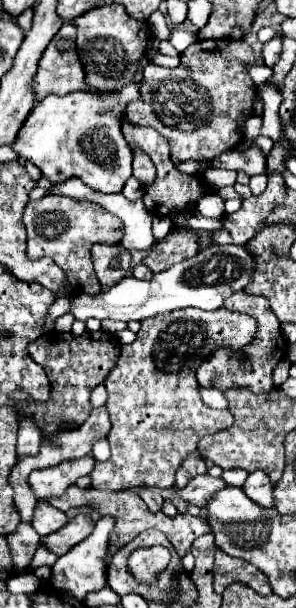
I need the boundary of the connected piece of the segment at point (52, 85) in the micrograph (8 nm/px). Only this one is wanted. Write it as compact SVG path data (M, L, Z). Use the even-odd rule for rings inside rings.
M66 22L58 34L52 38L52 42L48 44L48 48L44 50L40 64L38 64L38 72L32 80L32 90L34 90L34 104L38 104L38 100L42 100L44 96L56 94L56 96L66 96L70 92L96 92L90 88L90 84L86 84L84 80L84 66L80 64L78 52L76 52L76 28L72 28L74 24Z

